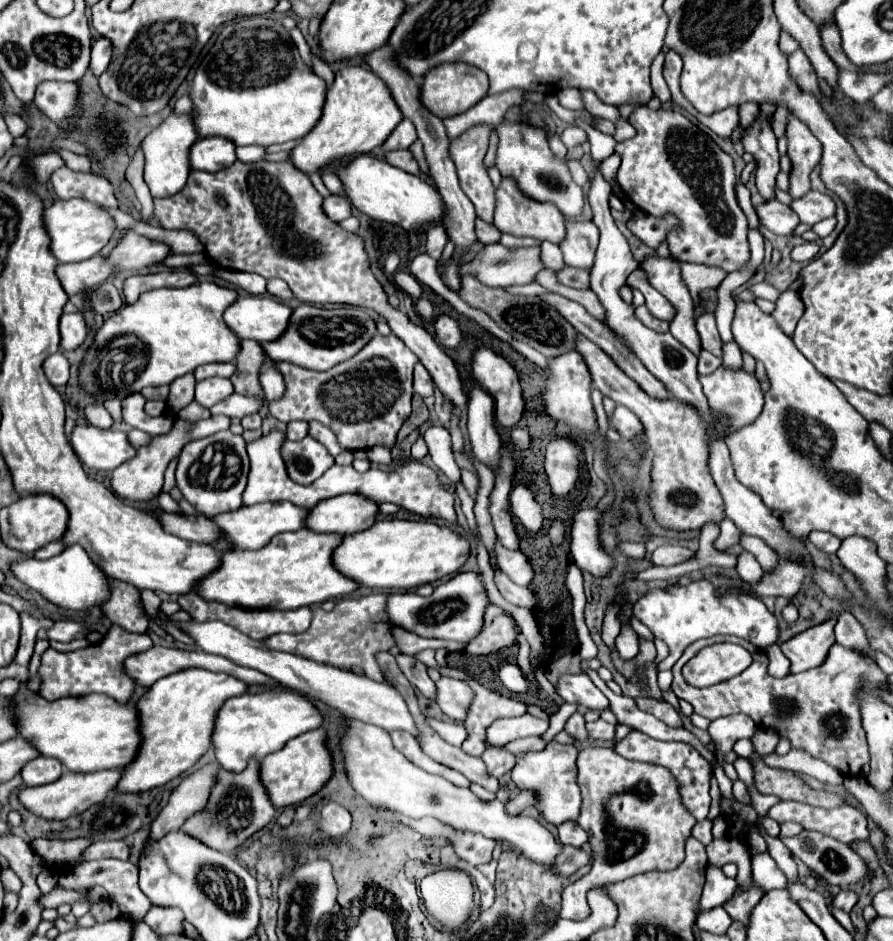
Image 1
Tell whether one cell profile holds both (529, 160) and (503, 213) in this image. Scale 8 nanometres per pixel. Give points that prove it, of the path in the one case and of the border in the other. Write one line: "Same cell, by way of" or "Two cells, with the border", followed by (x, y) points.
Two cells, with the border (501, 176), (511, 176), (513, 181), (517, 182), (517, 187), (520, 187), (520, 190), (529, 199), (555, 204), (566, 220)

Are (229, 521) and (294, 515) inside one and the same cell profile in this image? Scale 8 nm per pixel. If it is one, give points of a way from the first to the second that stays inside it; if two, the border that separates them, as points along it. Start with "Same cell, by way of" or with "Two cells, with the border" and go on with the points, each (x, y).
Same cell, by way of (259, 525)

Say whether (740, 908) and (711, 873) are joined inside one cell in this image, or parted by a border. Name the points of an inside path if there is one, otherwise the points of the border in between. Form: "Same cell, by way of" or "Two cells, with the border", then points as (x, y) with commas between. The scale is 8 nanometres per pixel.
Two cells, with the border (723, 907), (723, 905), (727, 904), (734, 896), (737, 896), (739, 893), (743, 893), (743, 891), (745, 891), (746, 889), (746, 886)

